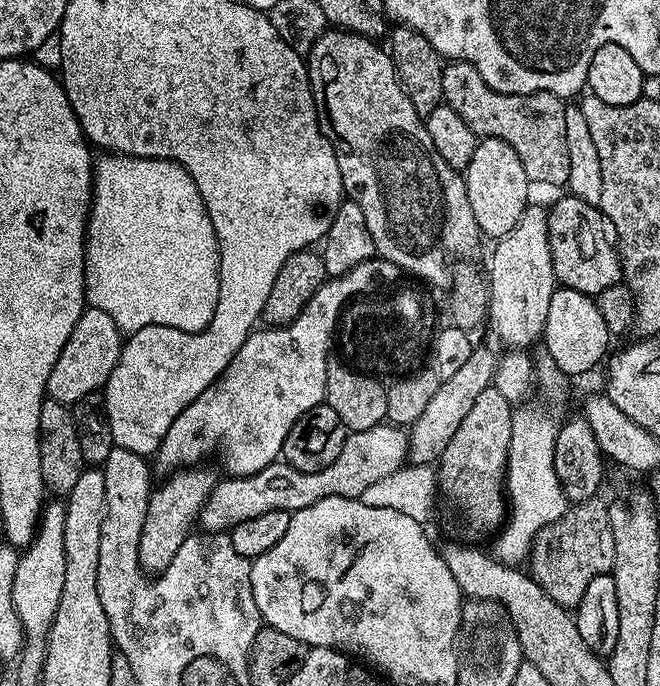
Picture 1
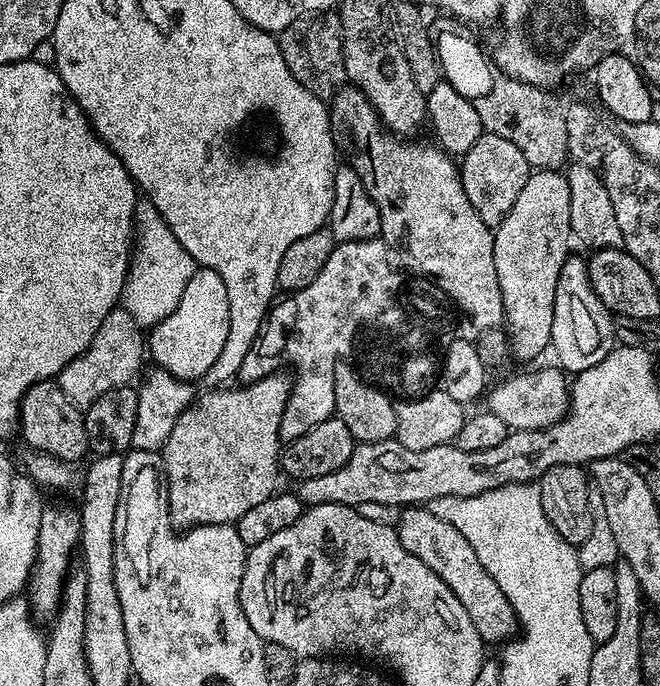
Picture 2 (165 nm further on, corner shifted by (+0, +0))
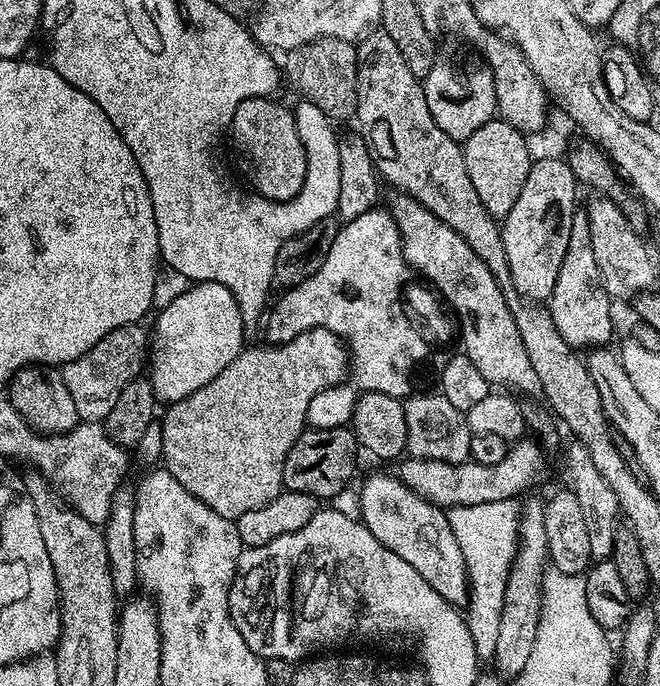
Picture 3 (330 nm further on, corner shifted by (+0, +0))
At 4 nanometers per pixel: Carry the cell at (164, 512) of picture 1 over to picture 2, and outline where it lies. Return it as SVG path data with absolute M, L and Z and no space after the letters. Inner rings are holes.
M273 374L264 376L260 380L244 382L239 385L241 388L232 388L236 386L216 386L211 390L204 392L193 399L192 405L184 411L178 418L178 422L174 422L174 430L170 430L170 438L166 438L162 449L162 459L164 462L164 482L166 485L166 495L168 498L168 517L172 519L173 525L177 529L187 530L195 528L197 524L230 524L235 525L238 518L242 518L242 514L246 514L246 510L250 510L250 506L258 506L258 502L266 502L266 498L270 498L273 492L277 491L276 475L281 475L280 453L282 451L282 441L280 438L280 423L282 422L282 414L288 405L288 395L292 393L292 380L284 377L284 374Z

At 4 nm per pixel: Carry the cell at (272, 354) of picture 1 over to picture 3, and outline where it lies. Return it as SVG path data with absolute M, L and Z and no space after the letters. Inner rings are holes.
M377 206L347 221L334 238L334 246L330 246L330 254L326 254L326 262L322 262L318 274L314 274L314 278L306 278L306 282L296 288L287 289L283 293L284 297L277 304L275 301L271 305L266 316L269 345L279 346L315 328L325 328L338 334L348 345L350 375L346 382L314 394L314 402L310 402L308 424L314 428L342 428L351 425L352 411L362 392L381 392L397 398L413 395L408 389L408 372L412 372L412 360L420 360L420 356L424 356L424 344L416 340L416 332L404 324L404 316L400 316L400 308L396 308L396 288L400 288L400 276L404 276L404 267L408 261L404 259L402 238L391 211L384 209L383 212L382 208Z

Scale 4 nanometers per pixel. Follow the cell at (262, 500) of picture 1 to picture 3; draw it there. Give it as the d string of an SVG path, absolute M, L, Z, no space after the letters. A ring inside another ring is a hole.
M524 438L509 447L506 458L494 466L482 466L465 462L451 464L441 460L413 460L404 458L399 461L398 475L400 481L423 500L429 500L442 509L478 506L490 502L516 500L523 497L527 488L532 488L544 472L546 455L540 445L532 438Z

